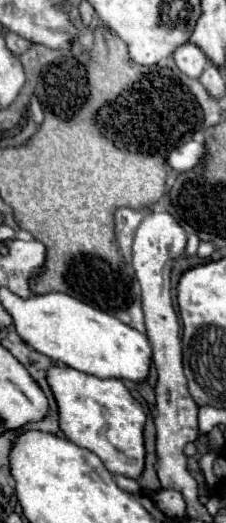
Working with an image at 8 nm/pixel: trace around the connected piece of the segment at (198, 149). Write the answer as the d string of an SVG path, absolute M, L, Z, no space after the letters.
M189 141L177 149L171 151L167 163L175 169L175 171L189 171L193 167L197 167L205 157L205 145L199 141Z

